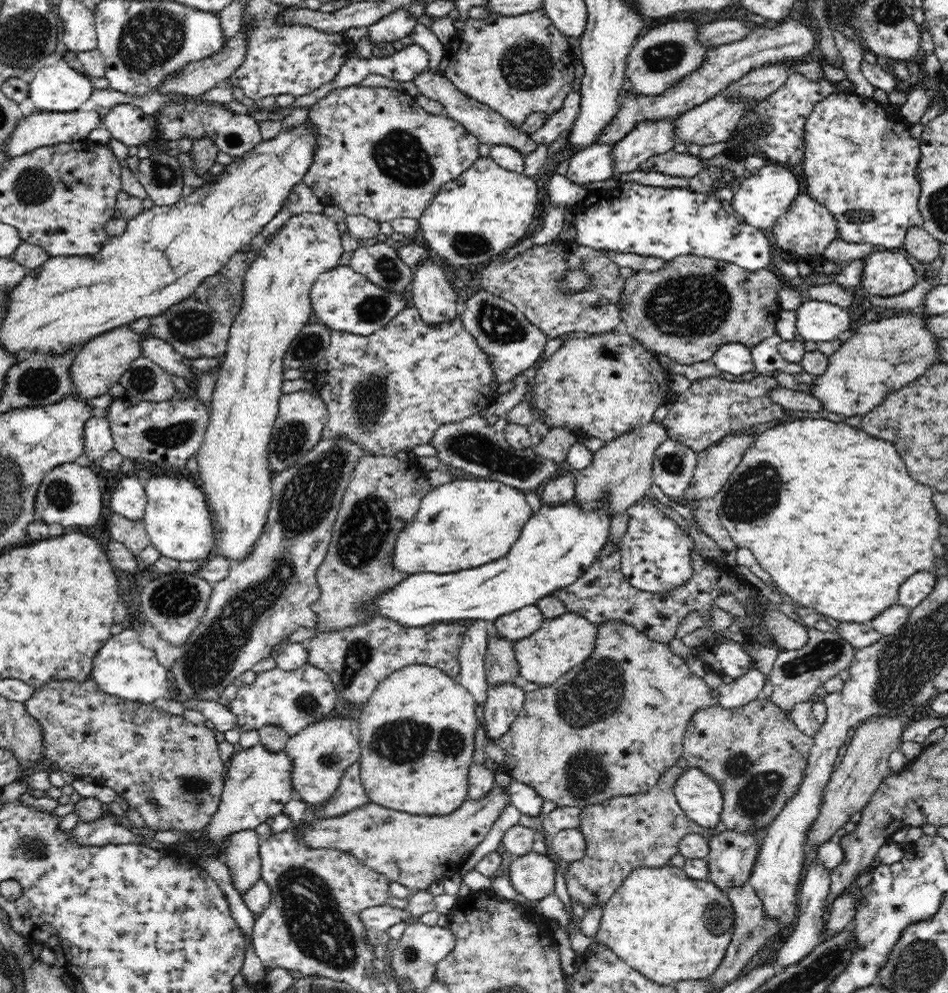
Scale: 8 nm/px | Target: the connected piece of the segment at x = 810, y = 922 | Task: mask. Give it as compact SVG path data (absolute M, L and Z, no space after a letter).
M817 860L813 862L804 876L802 888L799 890L798 914L797 920L794 922L794 930L787 940L783 941L782 947L777 953L775 964L779 970L788 968L792 964L798 964L804 956L808 956L820 940L820 930L823 928L824 909L827 906L827 892L830 890L830 870L826 870Z

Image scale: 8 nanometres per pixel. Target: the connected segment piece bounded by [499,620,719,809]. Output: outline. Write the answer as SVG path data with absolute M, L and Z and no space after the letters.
M608 620L606 623L598 625L598 636L594 642L592 654L582 664L571 668L568 673L564 673L557 681L551 685L541 686L537 690L525 692L522 712L514 720L510 730L499 739L500 748L504 751L503 762L506 773L512 780L529 785L543 799L552 800L557 806L584 808L594 804L603 804L605 800L614 797L630 796L650 791L658 784L658 780L667 768L676 765L676 761L682 757L682 740L686 734L686 725L690 724L694 712L698 709L710 708L710 705L718 705L717 693L706 685L702 677L696 676L682 657L676 655L669 647L669 643L656 642L650 640L646 635L623 624L619 620Z

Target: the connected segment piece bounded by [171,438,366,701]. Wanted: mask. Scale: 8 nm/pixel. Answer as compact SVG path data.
M338 438L335 440L321 439L305 457L302 457L296 464L293 464L286 470L276 472L273 475L271 482L272 498L270 512L268 512L266 524L263 526L263 531L259 534L258 540L253 544L253 549L250 554L243 559L238 559L231 563L231 567L228 576L224 580L219 580L213 584L213 591L210 595L208 608L204 616L200 620L200 624L192 631L192 634L188 637L188 640L183 644L183 655L178 658L176 664L171 668L172 678L177 683L176 691L181 692L184 696L198 698L200 700L214 700L218 701L224 688L228 684L238 685L240 682L240 675L246 670L250 670L254 664L264 660L264 658L270 656L272 650L278 652L280 648L287 644L288 636L290 636L300 626L312 628L316 626L318 615L312 612L311 604L320 598L320 585L316 580L316 572L318 567L325 559L328 547L330 546L331 539L333 538L333 526L336 522L338 512L341 508L341 500L343 492L346 490L349 476L354 470L354 465L361 459L362 455L366 455L357 444L349 442L346 438Z

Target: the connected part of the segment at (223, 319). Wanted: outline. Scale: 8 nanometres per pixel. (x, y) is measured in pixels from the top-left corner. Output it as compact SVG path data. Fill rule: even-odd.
M254 250L235 253L218 274L202 281L192 296L174 304L162 314L150 317L150 331L184 357L196 359L222 355L227 347L232 323L242 309L246 272L249 272L258 256L258 252Z

